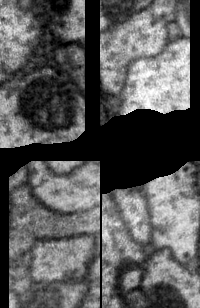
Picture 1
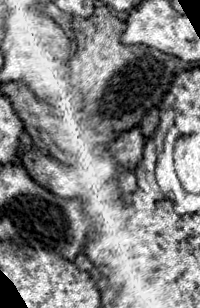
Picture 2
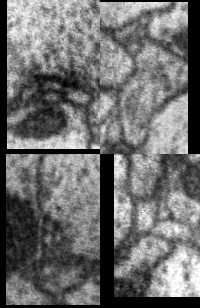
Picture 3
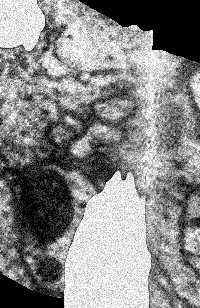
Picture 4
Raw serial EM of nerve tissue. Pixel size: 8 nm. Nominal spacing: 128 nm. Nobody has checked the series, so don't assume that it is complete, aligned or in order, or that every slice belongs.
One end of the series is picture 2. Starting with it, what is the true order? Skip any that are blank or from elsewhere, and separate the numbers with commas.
2, 4, 1, 3

